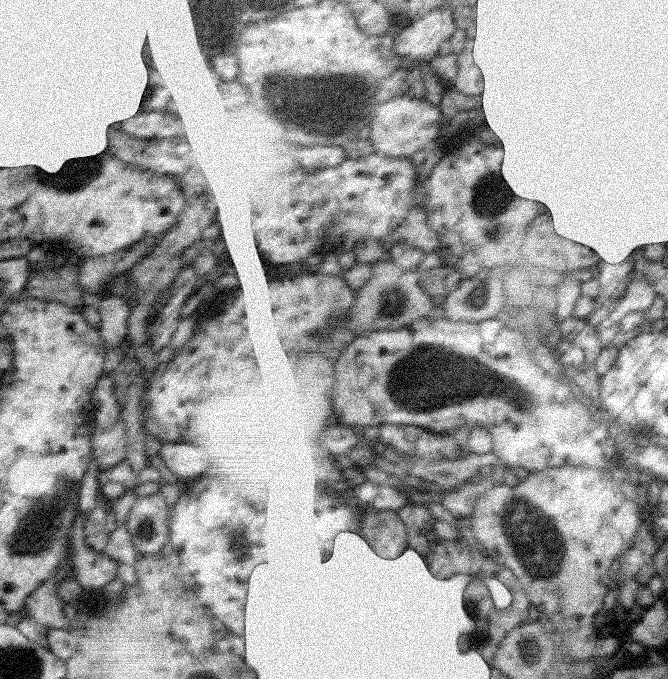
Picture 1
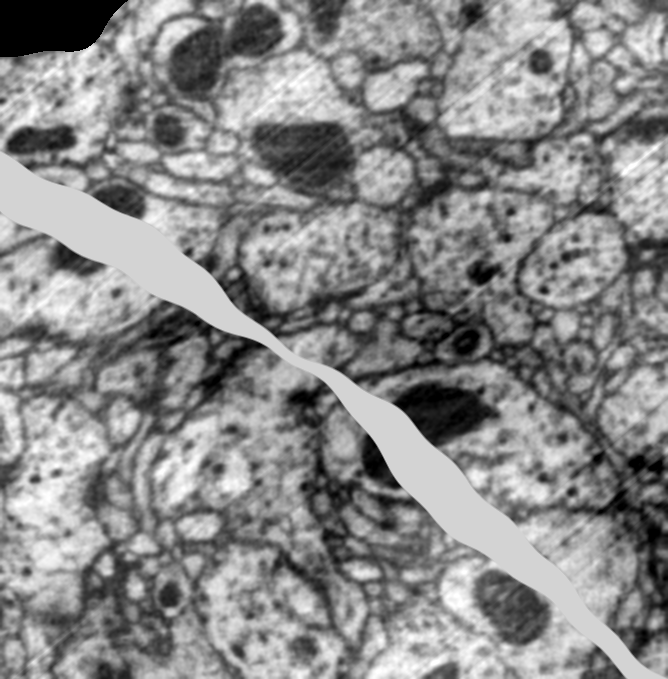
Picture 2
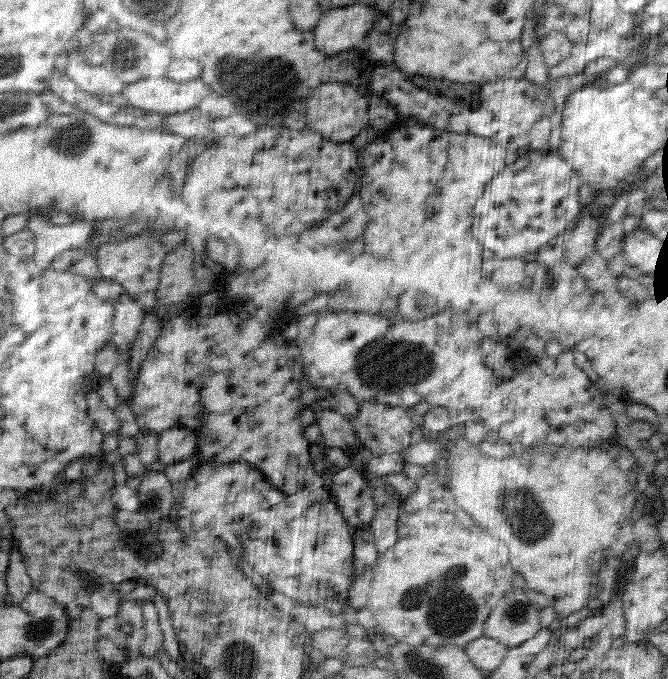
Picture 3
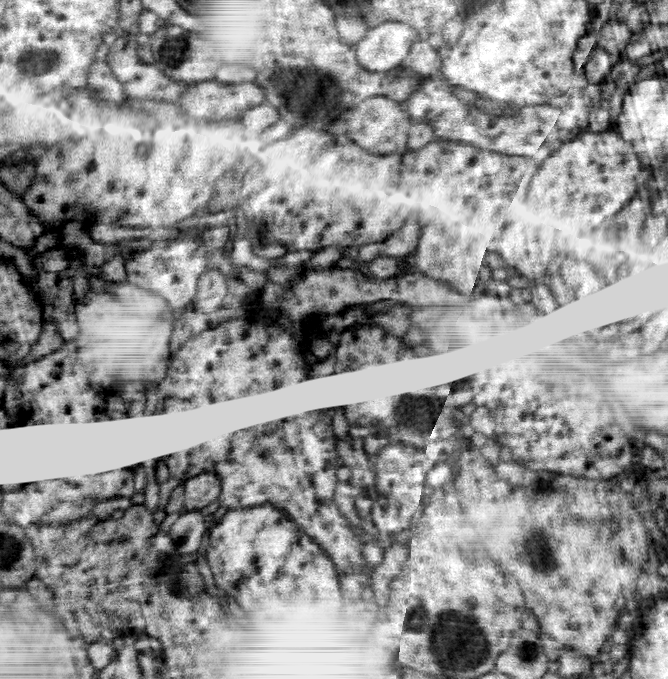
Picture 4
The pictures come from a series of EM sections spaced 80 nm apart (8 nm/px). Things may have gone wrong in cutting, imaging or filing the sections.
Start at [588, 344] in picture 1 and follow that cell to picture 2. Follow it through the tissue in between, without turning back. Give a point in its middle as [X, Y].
[578, 359]

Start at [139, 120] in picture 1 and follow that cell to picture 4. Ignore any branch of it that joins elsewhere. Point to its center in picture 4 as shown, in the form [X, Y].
[210, 100]

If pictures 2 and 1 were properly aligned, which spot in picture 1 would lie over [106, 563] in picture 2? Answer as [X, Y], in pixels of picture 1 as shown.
[87, 489]

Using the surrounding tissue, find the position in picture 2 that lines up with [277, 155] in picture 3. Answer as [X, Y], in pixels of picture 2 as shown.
[324, 222]

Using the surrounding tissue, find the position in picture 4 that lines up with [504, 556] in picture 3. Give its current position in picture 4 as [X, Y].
[516, 595]

